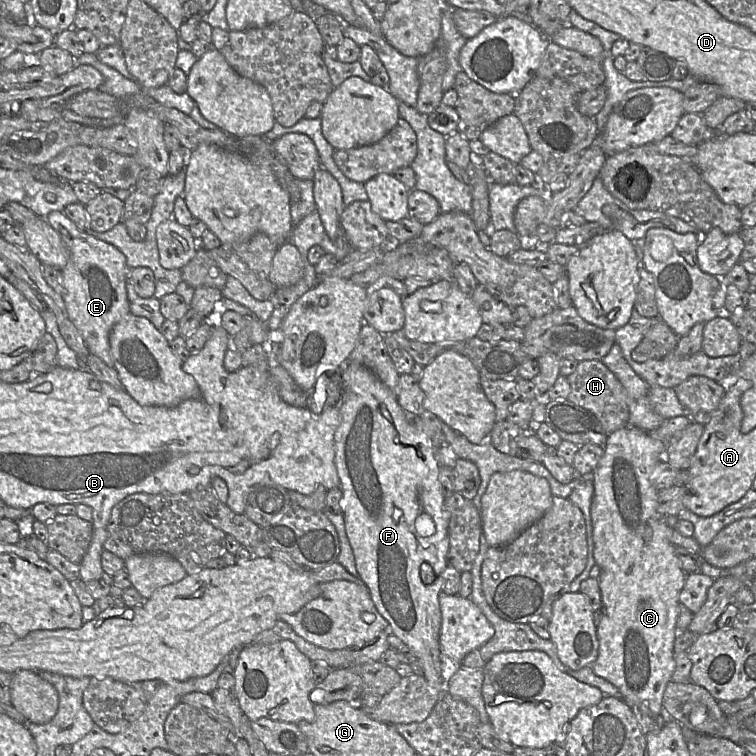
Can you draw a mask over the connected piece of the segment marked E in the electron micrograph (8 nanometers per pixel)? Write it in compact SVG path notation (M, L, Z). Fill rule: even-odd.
M53 211L45 220L60 235L69 252L68 262L60 270L64 287L62 298L68 317L82 335L90 353L113 367L109 335L113 327L130 313L126 289L130 269L126 257L90 232L80 231L63 212Z

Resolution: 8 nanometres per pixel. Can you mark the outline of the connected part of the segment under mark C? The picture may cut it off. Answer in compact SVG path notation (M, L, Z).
M626 426L610 433L603 446L604 455L592 474L594 494L591 503L593 527L593 557L601 568L598 577L601 609L596 611L598 656L592 664L594 673L616 686L631 707L638 707L650 716L660 716L663 695L675 670L674 641L679 595L687 573L682 569L669 540L666 516L658 511L658 490L652 483L655 467L665 458L666 444L650 433Z

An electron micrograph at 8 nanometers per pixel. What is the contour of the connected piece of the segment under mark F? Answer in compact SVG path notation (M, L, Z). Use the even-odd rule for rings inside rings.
M347 362L342 369L343 376L343 395L341 411L341 422L335 435L335 465L340 479L340 488L343 492L341 499L342 514L345 521L346 535L349 539L351 548L354 553L355 563L359 578L367 586L375 607L379 613L388 621L390 633L399 637L418 657L424 669L424 677L428 684L438 693L438 696L447 693L448 667L442 655L440 647L440 630L441 630L441 609L439 603L439 595L442 592L444 578L441 576L448 565L449 551L449 514L445 509L445 496L442 493L439 482L440 466L435 459L435 448L429 436L416 427L408 414L400 407L391 391L365 366L358 363ZM424 563L429 564L436 574L436 579L431 584L425 584L421 576L421 567Z

